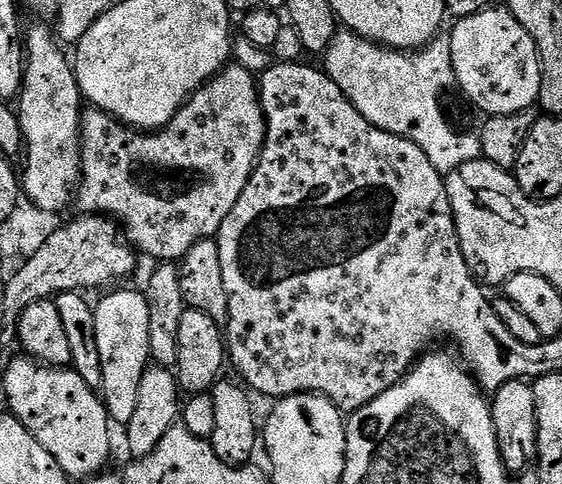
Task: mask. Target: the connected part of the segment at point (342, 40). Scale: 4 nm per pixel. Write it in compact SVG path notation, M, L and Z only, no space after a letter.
M340 29L322 57L322 67L372 127L414 141L441 175L447 177L454 169L481 158L479 138L455 131L440 104L444 90L454 83L447 34L441 33L428 46L409 53L382 47L353 31Z

